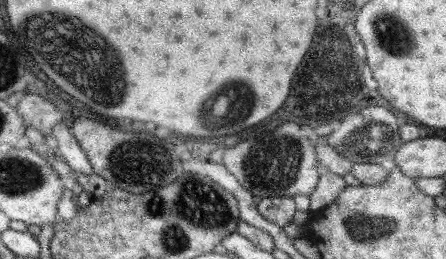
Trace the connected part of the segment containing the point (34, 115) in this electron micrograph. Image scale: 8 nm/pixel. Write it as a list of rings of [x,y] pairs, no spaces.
[[[37,94],[24,96],[16,106],[18,113],[23,117],[25,126],[37,128],[43,136],[51,135],[53,126],[61,122],[61,112],[45,98]]]

